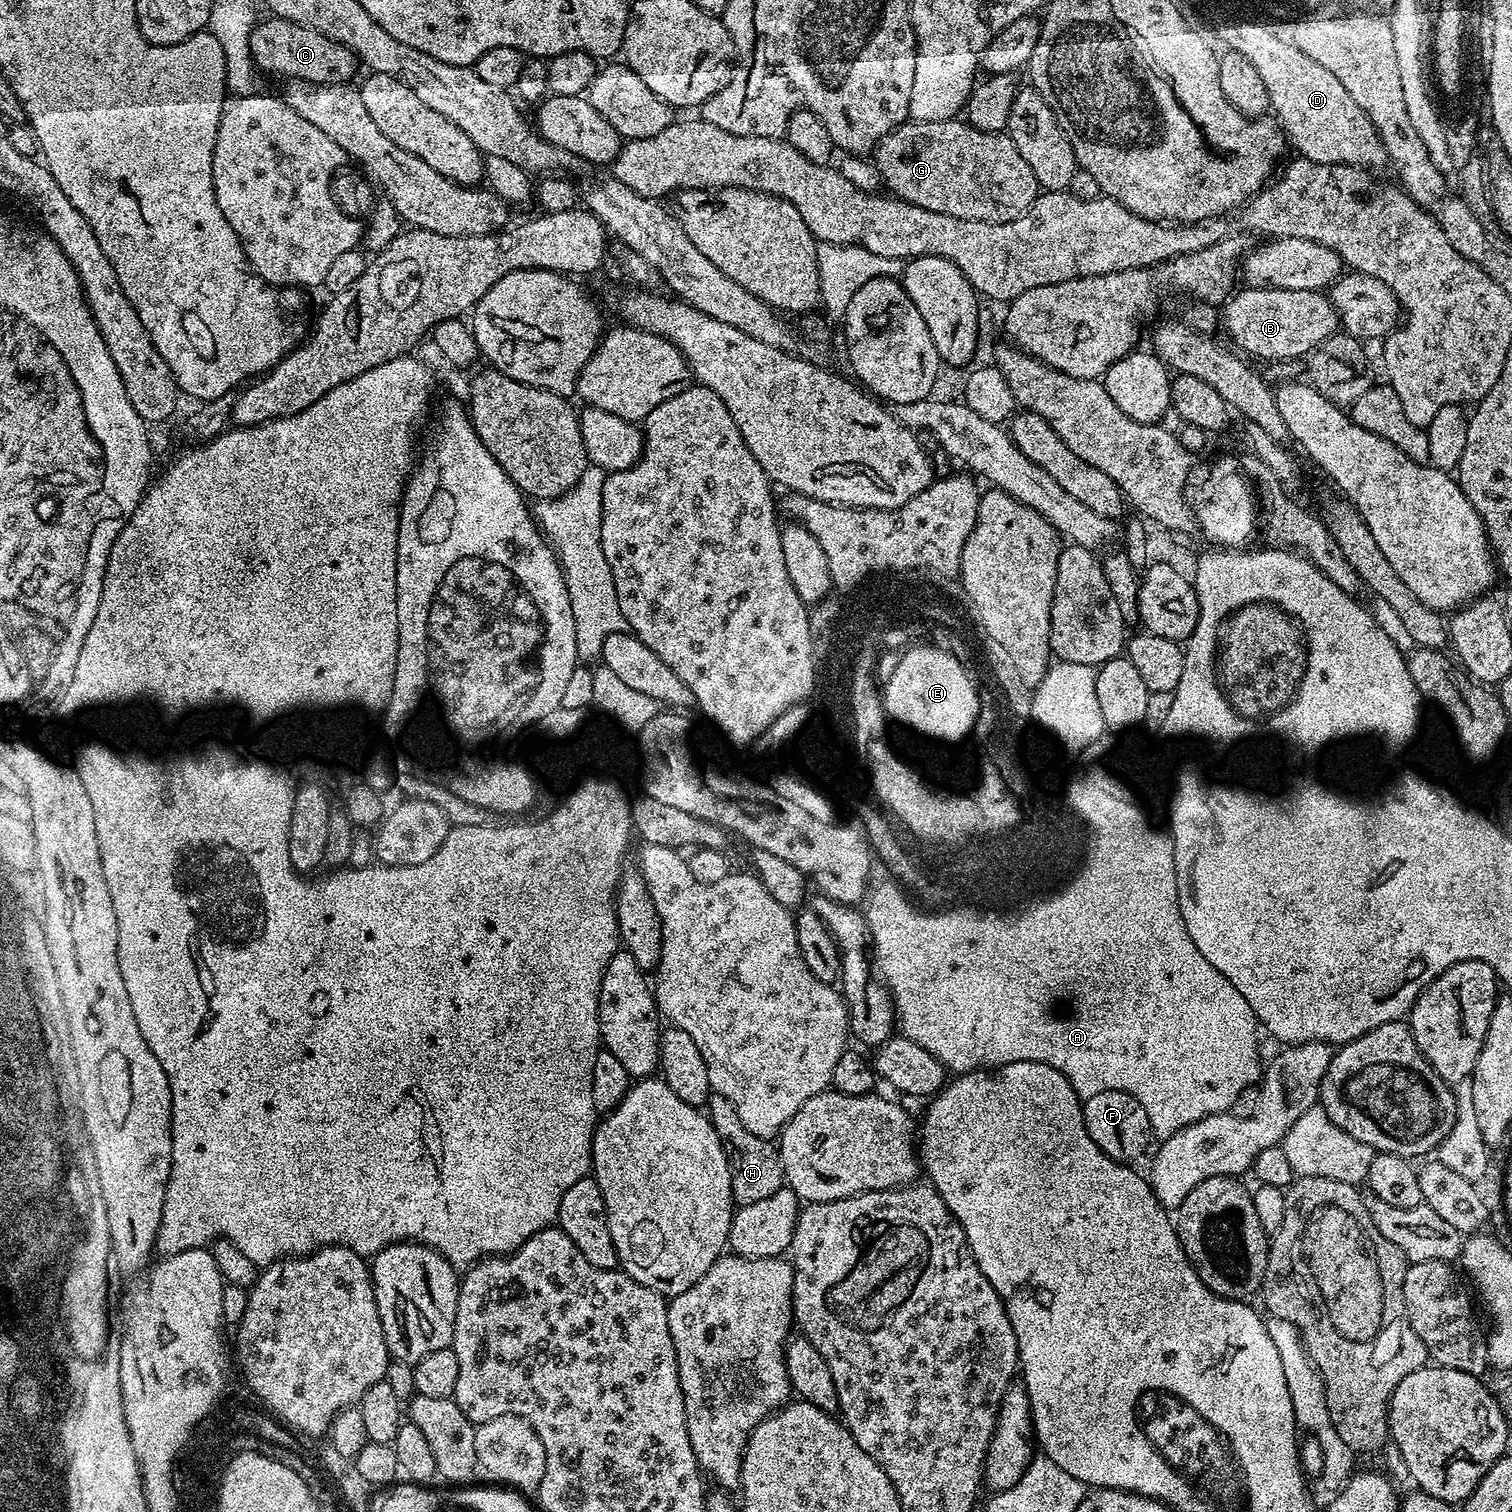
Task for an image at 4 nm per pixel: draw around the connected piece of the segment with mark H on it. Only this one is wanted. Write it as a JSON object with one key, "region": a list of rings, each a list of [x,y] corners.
{"region":[[[712,1094],[708,1097],[706,1115],[714,1126],[718,1138],[724,1147],[724,1153],[730,1166],[730,1190],[732,1199],[737,1205],[759,1202],[785,1187],[784,1167],[780,1161],[780,1149],[772,1140],[758,1138],[758,1134],[750,1134],[746,1125],[739,1120],[734,1106],[726,1102],[726,1098]]]}

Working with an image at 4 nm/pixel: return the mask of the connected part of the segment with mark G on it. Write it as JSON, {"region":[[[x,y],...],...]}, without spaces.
{"region":[[[960,118],[951,120],[912,120],[900,124],[874,149],[874,167],[885,189],[897,200],[905,200],[926,210],[945,212],[954,218],[970,218],[974,222],[1010,222],[1021,216],[1036,201],[1041,191],[1026,158],[1018,154],[1018,146],[1003,131],[984,133]]]}

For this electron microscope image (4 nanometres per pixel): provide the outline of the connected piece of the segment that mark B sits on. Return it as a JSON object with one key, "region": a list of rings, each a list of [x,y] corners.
{"region":[[[1273,288],[1241,290],[1225,303],[1224,316],[1226,328],[1237,344],[1235,347],[1242,348],[1240,350],[1249,357],[1269,362],[1292,362],[1300,356],[1307,357],[1318,345],[1339,331],[1336,308],[1324,292]]]}

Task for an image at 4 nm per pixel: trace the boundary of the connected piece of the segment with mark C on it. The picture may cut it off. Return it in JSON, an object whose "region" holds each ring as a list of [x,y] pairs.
{"region":[[[279,18],[261,19],[250,34],[252,62],[261,73],[284,76],[288,80],[305,80],[315,84],[347,84],[358,69],[358,57],[342,42],[326,38],[311,26],[302,26]]]}

